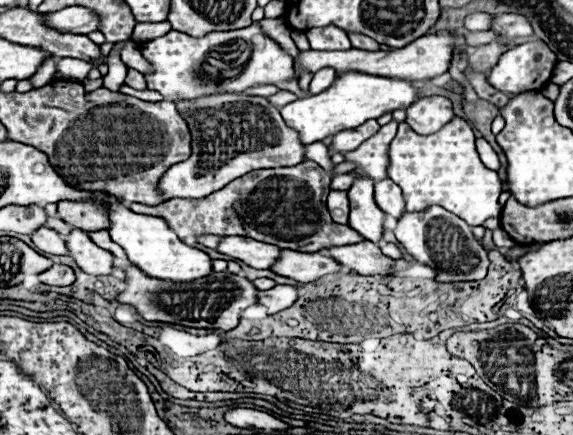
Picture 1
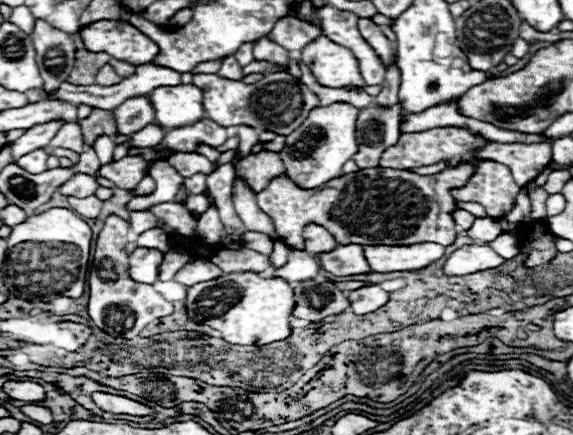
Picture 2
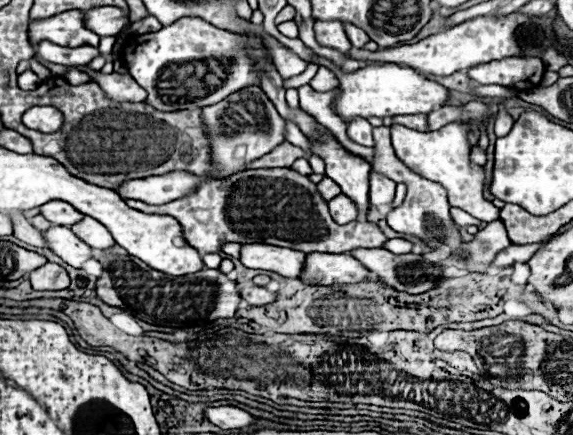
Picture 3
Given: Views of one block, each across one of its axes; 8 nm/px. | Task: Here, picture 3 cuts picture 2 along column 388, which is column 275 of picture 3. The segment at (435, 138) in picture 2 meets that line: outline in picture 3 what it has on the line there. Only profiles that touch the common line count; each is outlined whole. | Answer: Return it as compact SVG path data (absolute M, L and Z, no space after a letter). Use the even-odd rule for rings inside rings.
M282 142L278 148L268 152L266 156L246 164L246 170L254 168L290 168L298 158L306 158L306 152L290 142Z

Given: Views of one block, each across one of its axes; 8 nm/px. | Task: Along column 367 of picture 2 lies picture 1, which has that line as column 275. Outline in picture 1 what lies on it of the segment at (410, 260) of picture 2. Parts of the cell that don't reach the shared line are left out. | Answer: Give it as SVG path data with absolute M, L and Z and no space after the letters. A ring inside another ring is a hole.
M222 236L216 250L234 260L242 260L244 264L256 270L268 270L270 264L274 264L274 260L278 260L278 254L280 254L278 246L256 242L244 236Z

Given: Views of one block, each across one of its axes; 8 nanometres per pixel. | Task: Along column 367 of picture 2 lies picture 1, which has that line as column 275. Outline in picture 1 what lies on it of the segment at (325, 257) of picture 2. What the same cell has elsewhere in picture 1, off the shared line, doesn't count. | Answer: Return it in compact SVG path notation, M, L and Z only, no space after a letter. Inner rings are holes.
M280 250L278 260L270 268L272 272L292 278L296 282L316 282L326 274L340 272L342 266L332 260L330 256L322 254L308 254L308 252L294 252L294 250Z

